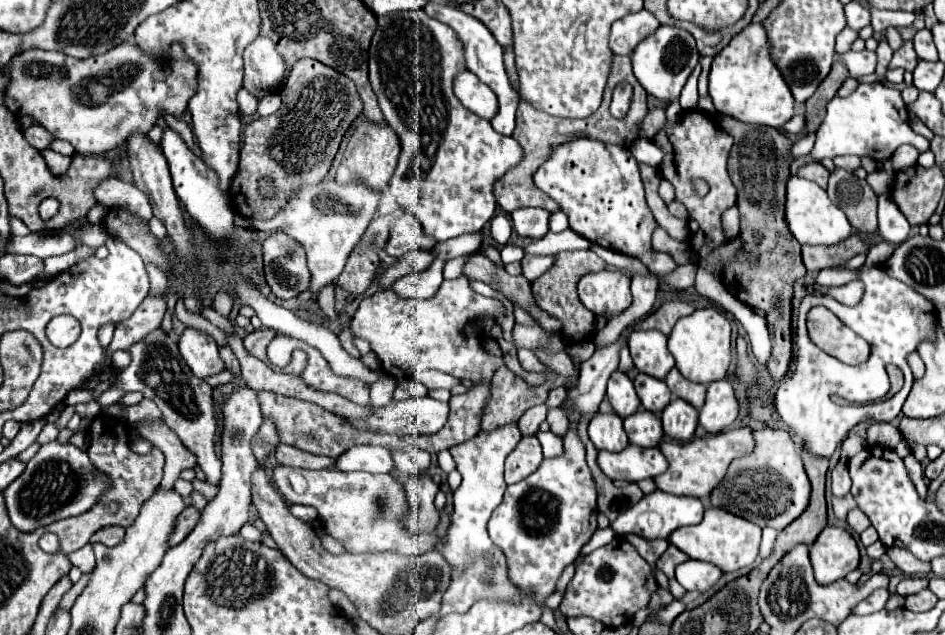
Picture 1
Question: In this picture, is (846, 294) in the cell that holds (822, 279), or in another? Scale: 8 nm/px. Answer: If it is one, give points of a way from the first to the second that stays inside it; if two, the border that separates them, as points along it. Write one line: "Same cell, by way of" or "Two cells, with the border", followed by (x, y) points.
Two cells, with the border (816, 285), (822, 287), (839, 287), (844, 286), (849, 282), (856, 281)

